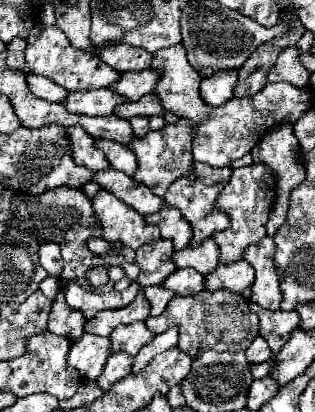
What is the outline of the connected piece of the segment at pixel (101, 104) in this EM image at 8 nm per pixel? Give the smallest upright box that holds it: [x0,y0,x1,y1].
[61,89,125,115]

